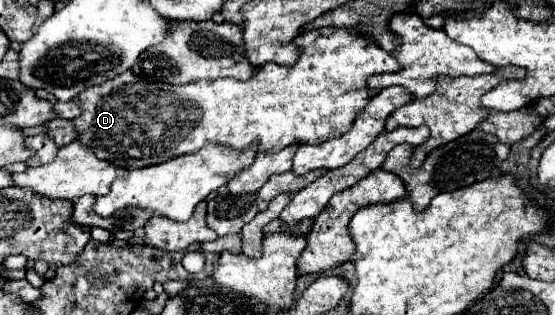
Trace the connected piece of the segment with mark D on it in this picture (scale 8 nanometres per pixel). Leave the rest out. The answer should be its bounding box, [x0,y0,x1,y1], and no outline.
[73,29,401,169]

